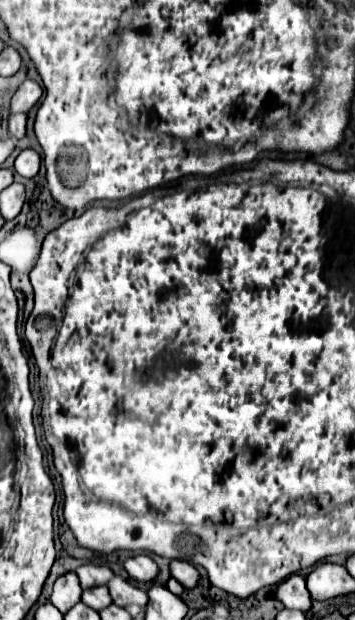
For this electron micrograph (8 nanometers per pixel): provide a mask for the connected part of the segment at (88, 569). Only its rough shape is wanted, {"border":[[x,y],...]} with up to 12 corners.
{"border":[[83,564],[75,570],[83,588],[103,586],[113,576],[107,566]]}

